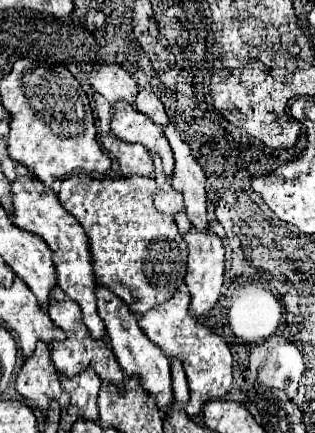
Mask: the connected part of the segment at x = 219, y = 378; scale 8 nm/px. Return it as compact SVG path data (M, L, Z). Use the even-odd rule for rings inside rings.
M176 292L168 302L154 306L150 312L146 312L138 324L142 332L156 344L168 358L178 358L184 366L188 388L190 388L190 400L186 404L186 414L196 416L200 414L202 406L208 400L224 398L230 392L232 386L232 352L224 338L210 332L200 320L194 320L188 316L188 302L190 294Z

